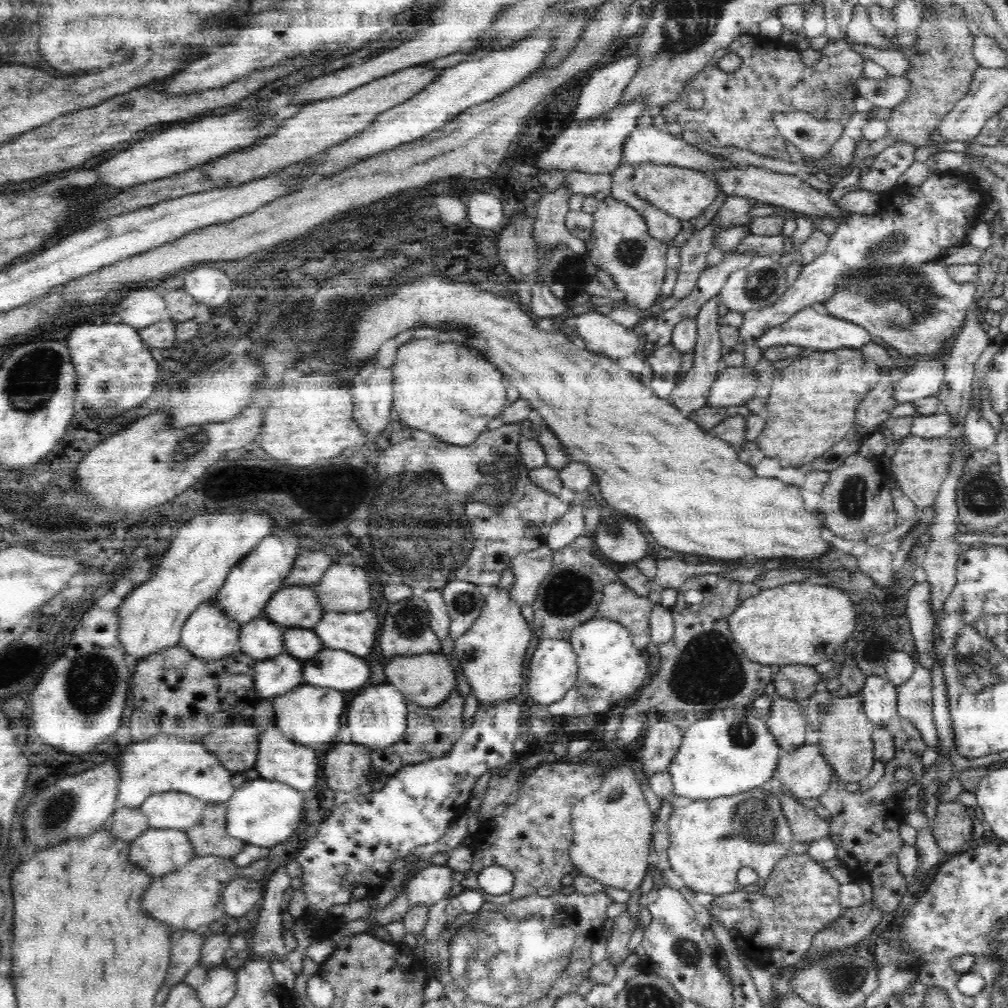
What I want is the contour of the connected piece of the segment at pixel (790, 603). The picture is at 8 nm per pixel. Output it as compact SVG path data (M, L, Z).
M784 584L772 590L762 590L760 594L743 600L728 617L729 631L733 639L740 645L744 654L760 665L776 664L776 666L810 665L833 659L840 644L844 644L854 632L856 616L850 597L840 592L837 587L818 586L818 584Z

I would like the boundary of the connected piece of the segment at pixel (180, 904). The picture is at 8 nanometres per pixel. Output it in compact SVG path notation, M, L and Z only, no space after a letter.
M195 855L182 868L166 873L152 882L152 886L142 898L144 910L170 925L171 933L179 929L205 931L208 924L218 920L225 913L224 889L238 876L239 867L231 857Z

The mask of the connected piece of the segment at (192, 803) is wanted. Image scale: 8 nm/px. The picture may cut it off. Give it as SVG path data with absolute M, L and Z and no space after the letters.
M178 790L152 793L141 809L152 828L185 831L202 817L208 802Z

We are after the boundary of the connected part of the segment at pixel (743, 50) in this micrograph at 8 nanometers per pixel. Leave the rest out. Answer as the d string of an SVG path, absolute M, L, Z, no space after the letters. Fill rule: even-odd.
M740 35L728 46L718 49L713 59L687 84L679 97L662 106L661 114L666 122L677 122L682 128L694 131L698 139L703 138L705 146L736 146L768 158L786 159L786 140L777 132L773 113L806 111L814 118L829 120L827 96L846 89L850 93L856 92L855 80L864 77L864 59L844 39L830 39L821 51L818 62L806 66L797 48L789 46L766 50L753 35ZM730 52L742 59L740 67L732 73L722 71L717 63ZM693 88L704 92L702 108L692 108L688 104L688 94Z

